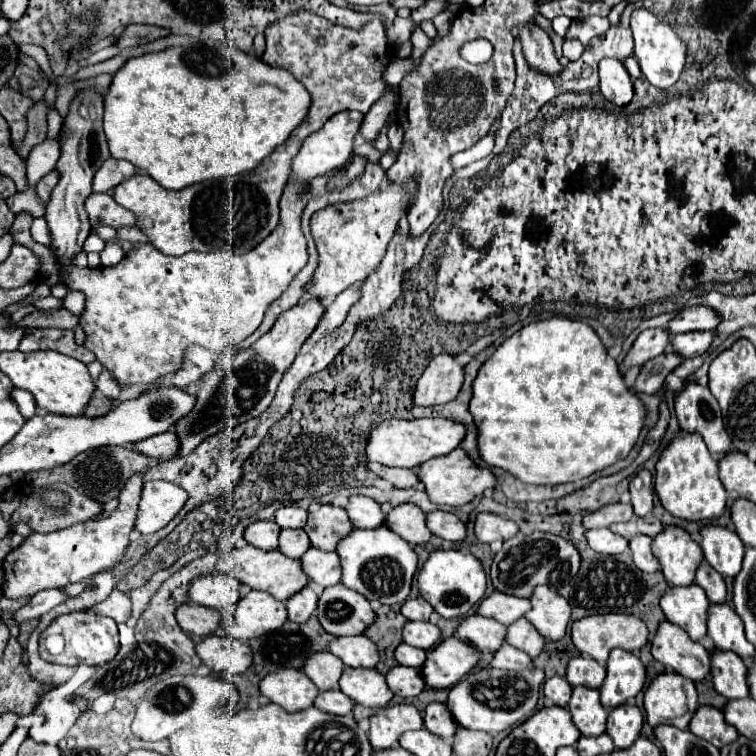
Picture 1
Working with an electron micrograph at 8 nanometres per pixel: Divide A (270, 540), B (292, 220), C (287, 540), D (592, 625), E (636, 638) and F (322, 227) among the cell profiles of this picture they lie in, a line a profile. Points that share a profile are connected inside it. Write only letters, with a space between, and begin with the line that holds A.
A
B
C
D E
F

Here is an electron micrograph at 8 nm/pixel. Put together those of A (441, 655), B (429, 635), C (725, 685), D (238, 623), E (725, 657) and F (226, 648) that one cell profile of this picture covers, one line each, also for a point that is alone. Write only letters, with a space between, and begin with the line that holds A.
A
B
C E
D
F

